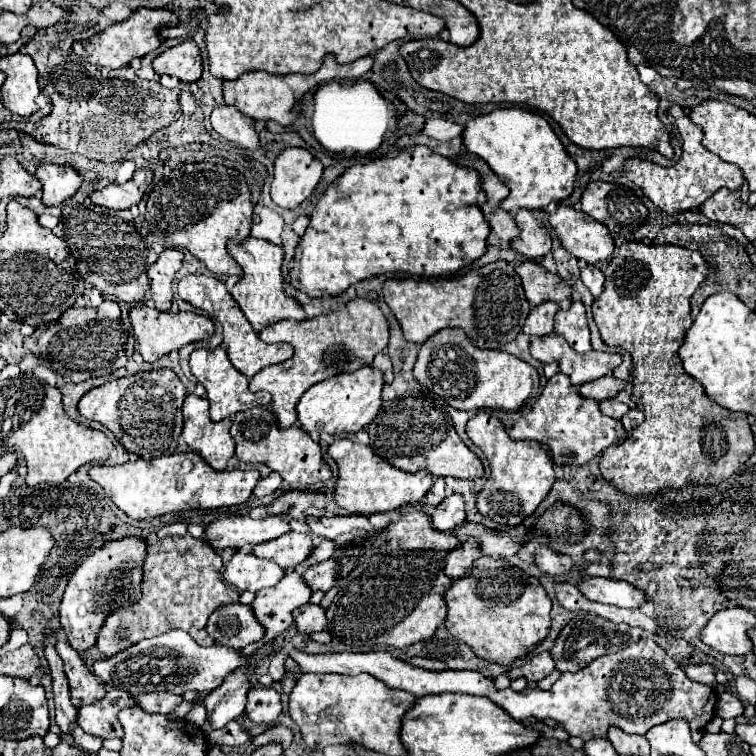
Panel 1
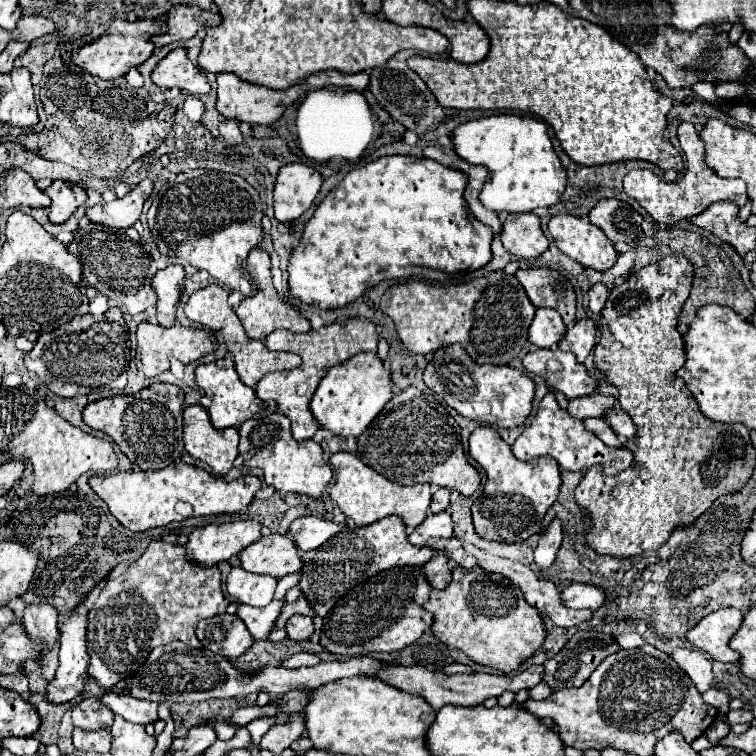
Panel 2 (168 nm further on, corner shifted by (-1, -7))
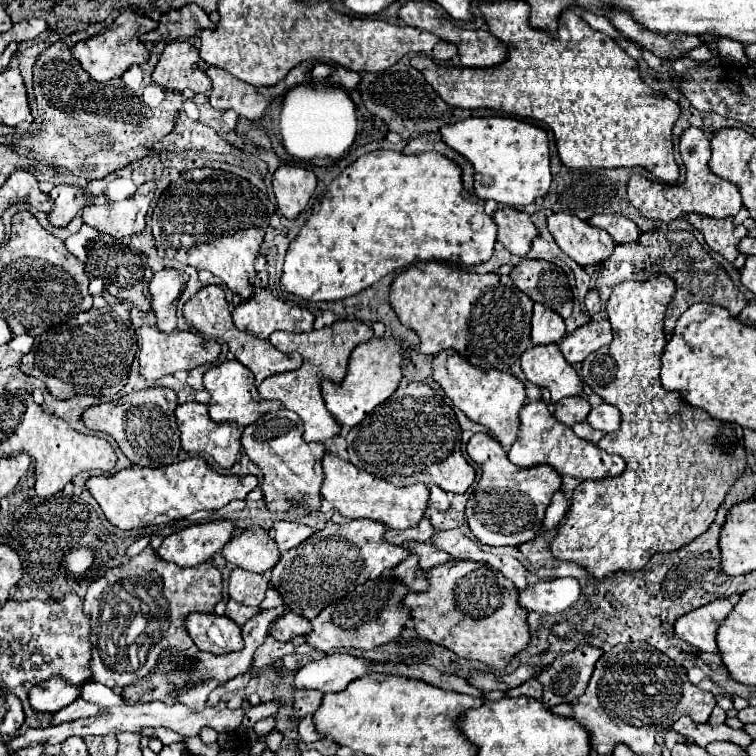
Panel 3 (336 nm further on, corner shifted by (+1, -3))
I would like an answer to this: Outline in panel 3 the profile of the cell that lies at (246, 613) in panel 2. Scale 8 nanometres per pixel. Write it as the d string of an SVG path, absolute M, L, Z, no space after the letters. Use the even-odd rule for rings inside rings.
M229 600L229 602L227 602L227 608L225 608L225 616L231 618L233 622L237 622L239 626L245 624L245 620L253 618L257 612L259 612L259 608L249 608L249 606L237 604L235 600Z

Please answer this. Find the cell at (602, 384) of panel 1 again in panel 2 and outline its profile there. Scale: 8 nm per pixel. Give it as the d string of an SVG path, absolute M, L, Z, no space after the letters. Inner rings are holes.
M593 392L589 396L581 396L581 398L573 398L569 400L567 412L579 420L591 418L591 416L603 416L611 406L615 404L613 396L605 396L599 392Z

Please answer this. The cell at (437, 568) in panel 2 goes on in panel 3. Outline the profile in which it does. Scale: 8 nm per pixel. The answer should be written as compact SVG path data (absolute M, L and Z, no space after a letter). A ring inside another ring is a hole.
M409 554L407 560L399 562L393 570L391 576L397 578L401 584L405 584L411 592L425 592L425 572L417 568L417 556Z

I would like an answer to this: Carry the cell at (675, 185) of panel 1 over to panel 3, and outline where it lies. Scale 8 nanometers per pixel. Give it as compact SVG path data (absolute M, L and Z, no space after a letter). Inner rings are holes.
M687 128L681 136L681 144L679 144L679 152L683 158L683 164L687 168L685 174L685 182L683 184L675 184L675 186L667 186L661 182L651 182L645 180L643 176L633 176L627 184L627 196L629 202L647 218L653 220L663 220L663 222L671 222L675 218L679 218L681 214L701 214L701 216L709 216L709 218L733 218L739 210L741 210L741 194L737 192L737 188L733 184L729 184L727 180L721 180L719 176L715 176L709 170L709 158L711 158L711 148L709 148L711 138L701 132L699 128Z

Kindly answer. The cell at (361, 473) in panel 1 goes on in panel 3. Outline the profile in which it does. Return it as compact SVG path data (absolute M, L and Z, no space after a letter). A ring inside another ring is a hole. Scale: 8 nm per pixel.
M325 454L321 460L323 466L323 486L321 494L331 506L345 518L369 518L385 524L387 528L405 530L425 516L427 500L429 500L429 488L425 484L415 486L393 486L373 474L367 474L365 470L359 470L347 460L339 460L333 454Z

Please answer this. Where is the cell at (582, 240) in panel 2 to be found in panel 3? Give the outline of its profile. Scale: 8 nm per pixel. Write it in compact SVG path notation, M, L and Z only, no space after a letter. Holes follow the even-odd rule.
M551 214L547 218L547 230L557 246L579 266L601 264L615 248L613 238L605 230L597 230L573 214Z

